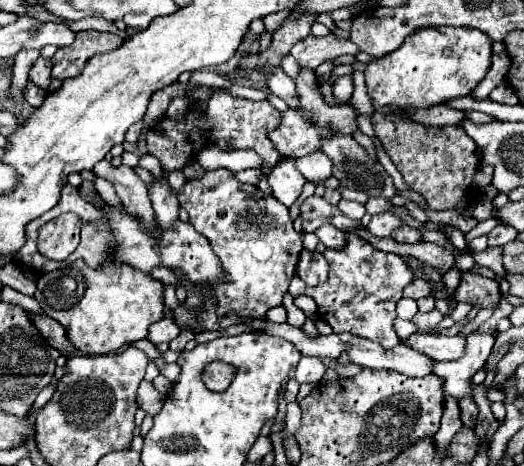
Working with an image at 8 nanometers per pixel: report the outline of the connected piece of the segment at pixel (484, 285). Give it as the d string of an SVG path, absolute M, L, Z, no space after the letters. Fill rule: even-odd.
M472 271L462 273L460 283L454 291L456 301L468 301L472 305L478 303L480 307L496 307L498 297L500 297L500 291L498 291L496 279L486 279Z

